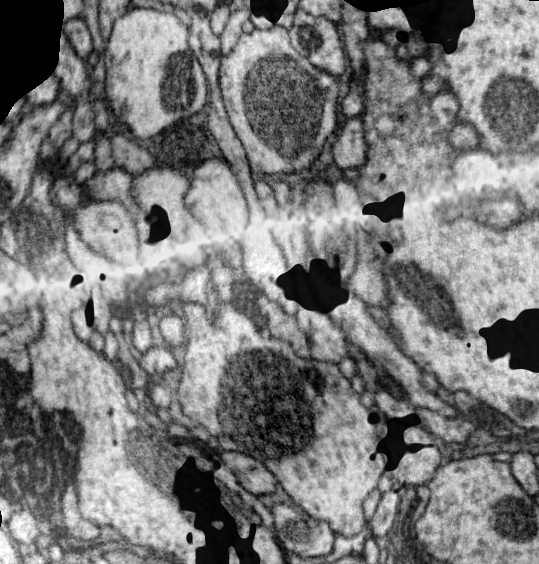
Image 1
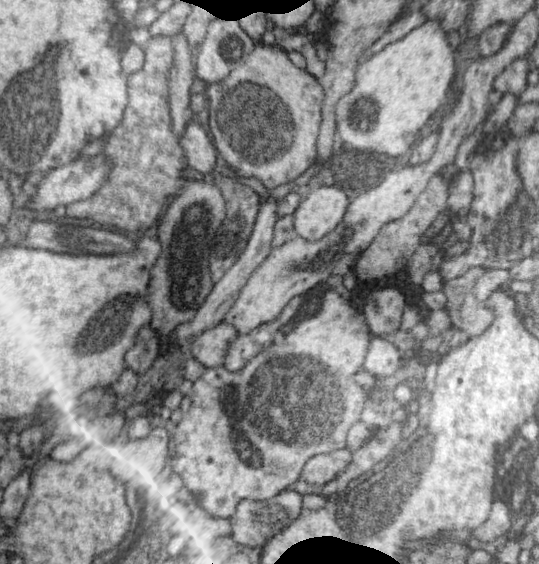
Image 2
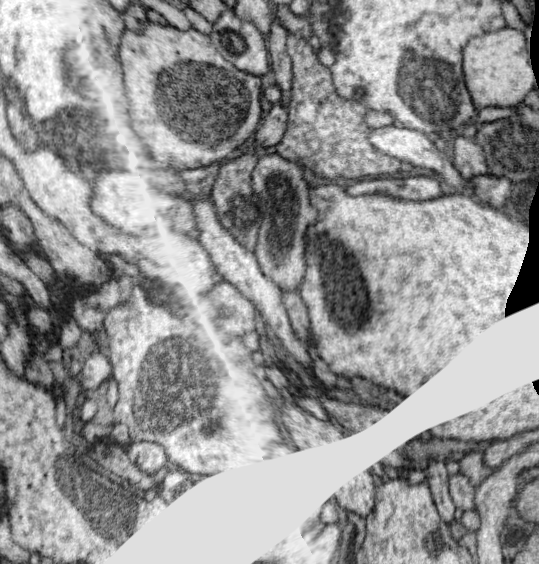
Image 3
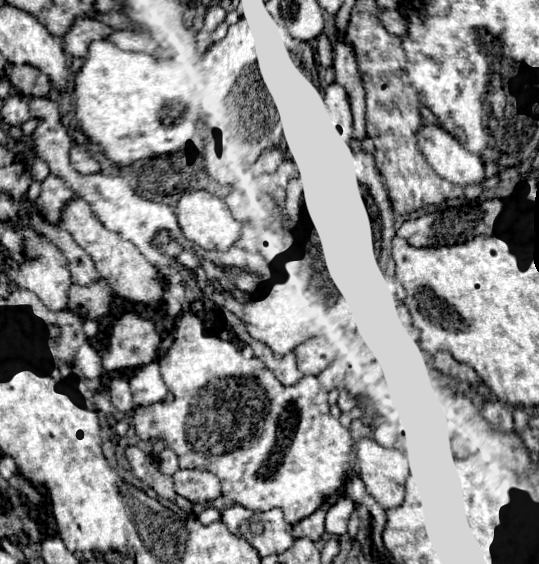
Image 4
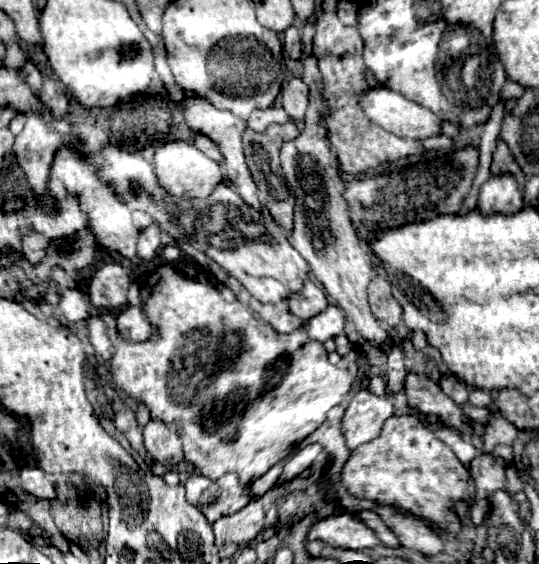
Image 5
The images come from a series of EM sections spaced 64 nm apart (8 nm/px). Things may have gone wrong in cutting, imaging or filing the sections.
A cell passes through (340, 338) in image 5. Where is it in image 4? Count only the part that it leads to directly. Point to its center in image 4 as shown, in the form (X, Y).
(345, 401)

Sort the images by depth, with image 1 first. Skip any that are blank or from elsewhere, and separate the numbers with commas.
1, 3, 2, 4, 5

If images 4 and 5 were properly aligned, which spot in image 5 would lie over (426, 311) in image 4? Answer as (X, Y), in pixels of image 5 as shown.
(400, 287)

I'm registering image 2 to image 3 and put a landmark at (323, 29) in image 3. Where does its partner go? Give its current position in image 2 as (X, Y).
(130, 32)

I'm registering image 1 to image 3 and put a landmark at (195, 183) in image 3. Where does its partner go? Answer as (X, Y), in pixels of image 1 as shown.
(281, 200)

